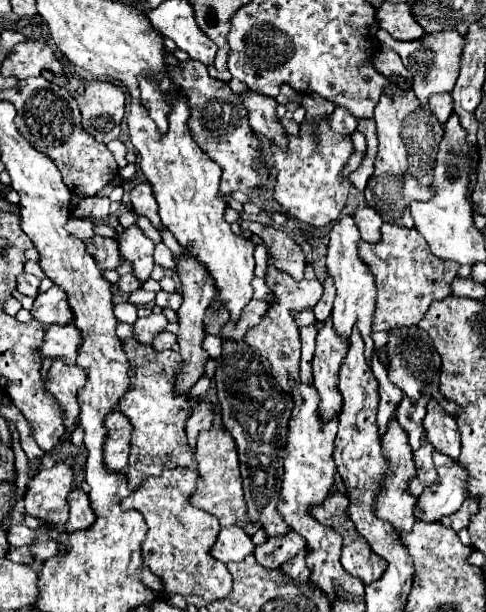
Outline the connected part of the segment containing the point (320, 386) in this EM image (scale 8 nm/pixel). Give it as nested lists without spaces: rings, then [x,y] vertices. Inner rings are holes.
[[[326,320],[324,328],[318,332],[316,352],[312,360],[314,386],[320,394],[318,414],[324,424],[332,420],[342,406],[342,398],[338,390],[338,370],[346,356],[346,348],[348,348],[348,342],[340,342],[340,338],[332,334],[332,322]]]

